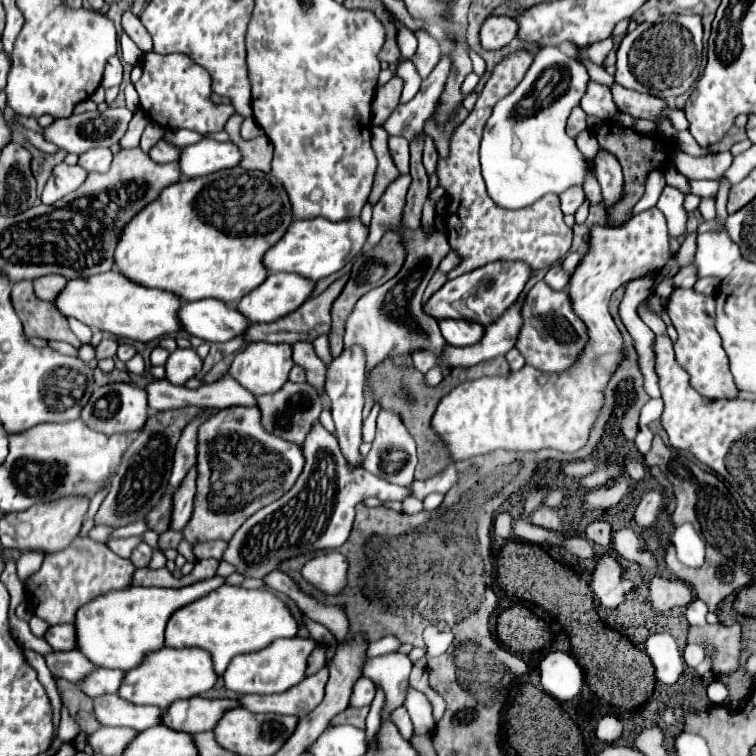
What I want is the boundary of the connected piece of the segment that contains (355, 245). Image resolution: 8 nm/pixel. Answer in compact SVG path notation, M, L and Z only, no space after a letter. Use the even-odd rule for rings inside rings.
M327 218L297 220L291 222L283 238L267 250L263 256L263 266L267 272L289 272L299 274L307 280L321 280L329 274L339 272L353 256L357 256L367 242L367 226L359 218L329 222Z

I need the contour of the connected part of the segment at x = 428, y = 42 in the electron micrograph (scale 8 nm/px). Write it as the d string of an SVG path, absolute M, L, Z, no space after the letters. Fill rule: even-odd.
M415 32L415 36L419 40L419 48L417 48L415 56L411 58L411 62L415 64L419 76L427 78L429 72L435 68L435 64L441 58L441 46L425 32Z

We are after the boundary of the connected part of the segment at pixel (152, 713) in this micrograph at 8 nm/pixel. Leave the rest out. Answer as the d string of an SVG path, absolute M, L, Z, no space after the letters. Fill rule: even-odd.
M115 694L93 698L93 714L101 726L127 726L137 732L161 724L161 708L125 704L125 700L119 700Z

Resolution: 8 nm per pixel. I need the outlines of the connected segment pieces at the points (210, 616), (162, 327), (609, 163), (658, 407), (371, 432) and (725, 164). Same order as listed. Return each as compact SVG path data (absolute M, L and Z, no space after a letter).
M225 584L207 596L185 604L169 618L165 628L165 646L207 650L211 654L215 672L221 676L233 656L257 652L277 638L293 638L295 634L295 618L269 590L245 590Z
M117 268L89 278L67 280L65 288L51 300L51 304L65 318L75 318L87 324L89 328L109 332L127 340L149 342L179 330L179 324L175 324L175 308L179 308L181 300L175 298L175 294L171 292L137 286L135 282L127 280L121 272L117 272Z
M599 150L595 154L593 162L595 162L595 174L597 174L597 180L599 180L599 186L601 186L603 202L613 204L623 194L621 164L607 150Z
M652 398L642 408L639 416L639 426L648 426L660 419L664 409L662 398Z
M375 404L369 412L369 416L363 420L363 428L361 428L361 436L363 436L363 442L371 442L373 436L375 436L375 420L377 420L377 414L379 414L379 404Z
M679 152L675 158L675 166L677 170L685 176L685 178L700 180L719 179L721 174L731 166L731 152L711 153L703 157L693 157L685 152Z

